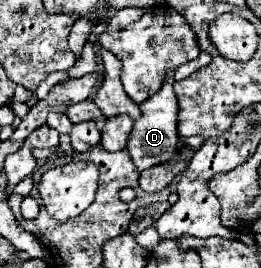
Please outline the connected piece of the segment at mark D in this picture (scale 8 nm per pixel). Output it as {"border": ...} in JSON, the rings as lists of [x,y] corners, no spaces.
{"border":[[[169,71],[169,81],[165,81],[163,89],[157,91],[153,97],[143,101],[141,117],[133,125],[133,137],[129,137],[129,155],[137,167],[137,171],[145,171],[157,163],[165,163],[173,157],[179,145],[179,133],[177,133],[177,99],[173,91],[173,71]]]}

